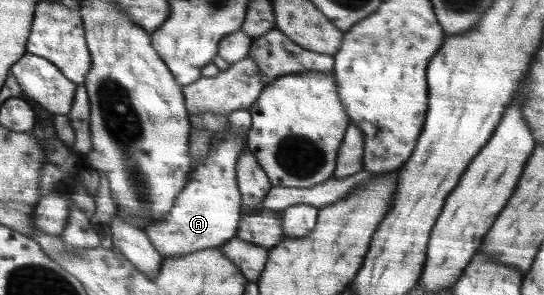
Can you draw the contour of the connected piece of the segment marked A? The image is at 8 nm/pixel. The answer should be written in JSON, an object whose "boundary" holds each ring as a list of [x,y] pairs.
{"boundary":[[[200,112],[200,115],[192,116],[195,129],[222,135],[224,138],[217,143],[211,143],[206,158],[197,163],[191,182],[177,200],[172,214],[146,228],[153,245],[161,251],[164,258],[188,255],[205,248],[218,248],[236,238],[240,231],[240,222],[244,216],[243,196],[239,187],[239,163],[248,143],[246,136],[228,134],[230,120],[230,114],[215,112]]]}

